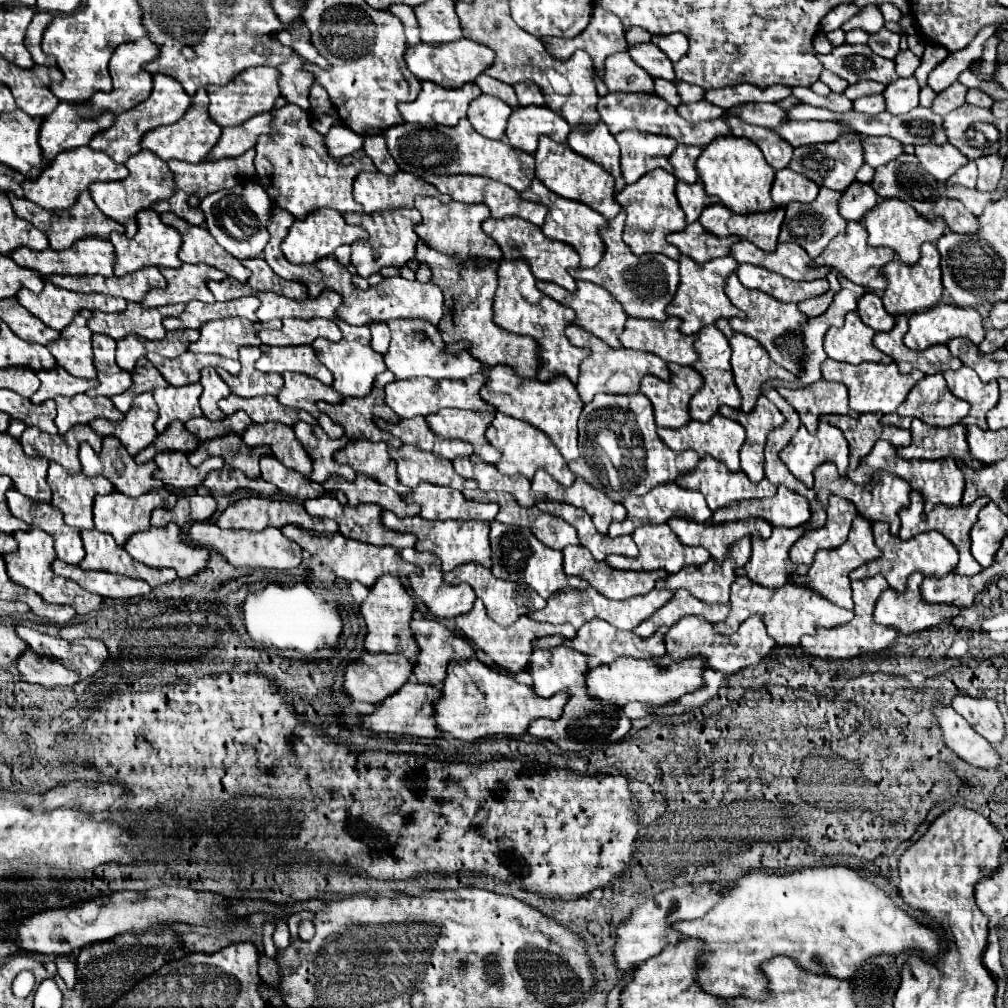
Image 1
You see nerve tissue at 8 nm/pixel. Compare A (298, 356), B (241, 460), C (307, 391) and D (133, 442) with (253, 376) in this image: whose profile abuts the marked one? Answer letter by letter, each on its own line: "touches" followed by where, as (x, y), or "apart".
A: touches (262, 371)
B: apart
C: touches (283, 385)
D: apart

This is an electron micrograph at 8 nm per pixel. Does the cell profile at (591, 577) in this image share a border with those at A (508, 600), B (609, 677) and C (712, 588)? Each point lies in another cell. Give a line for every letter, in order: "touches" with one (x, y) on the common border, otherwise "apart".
A: apart
B: apart
C: touches (658, 579)

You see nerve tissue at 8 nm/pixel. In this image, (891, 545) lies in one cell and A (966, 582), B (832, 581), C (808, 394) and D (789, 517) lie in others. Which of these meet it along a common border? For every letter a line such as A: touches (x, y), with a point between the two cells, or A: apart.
A: touches (937, 576)
B: touches (872, 559)
C: apart
D: apart

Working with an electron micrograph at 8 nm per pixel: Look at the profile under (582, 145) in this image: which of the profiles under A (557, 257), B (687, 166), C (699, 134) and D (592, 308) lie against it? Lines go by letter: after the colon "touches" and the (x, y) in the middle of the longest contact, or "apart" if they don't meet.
A: apart
B: apart
C: touches (607, 128)
D: apart

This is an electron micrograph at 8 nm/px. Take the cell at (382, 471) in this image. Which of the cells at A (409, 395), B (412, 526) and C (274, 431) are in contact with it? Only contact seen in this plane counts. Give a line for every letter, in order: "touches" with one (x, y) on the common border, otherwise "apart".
A: apart
B: apart
C: apart

